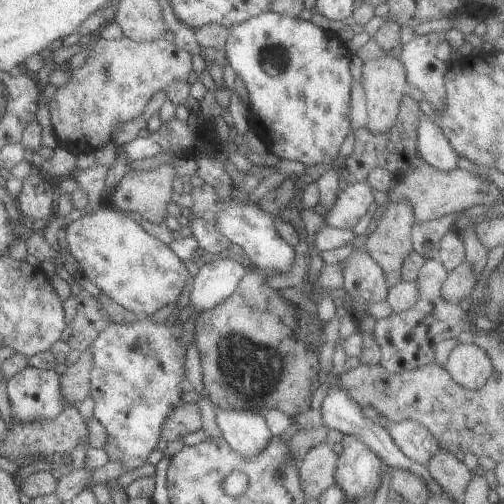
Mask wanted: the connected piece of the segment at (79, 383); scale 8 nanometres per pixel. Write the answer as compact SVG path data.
M87 348L80 352L73 365L67 366L59 375L60 391L67 405L78 406L88 395L92 368L92 354Z

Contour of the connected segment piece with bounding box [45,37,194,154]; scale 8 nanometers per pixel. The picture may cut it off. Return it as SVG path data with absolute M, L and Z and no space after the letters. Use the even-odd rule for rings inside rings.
M127 37L113 40L97 39L89 47L85 62L79 68L69 70L68 79L57 87L51 98L45 102L57 145L67 147L74 154L92 152L105 146L116 128L131 119L137 119L155 92L165 90L170 93L172 85L189 82L194 75L191 61L190 53L163 37L147 42L135 42Z

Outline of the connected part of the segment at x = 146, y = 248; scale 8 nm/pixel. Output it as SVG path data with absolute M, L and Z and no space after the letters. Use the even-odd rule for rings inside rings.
M97 207L95 212L87 210L81 216L64 226L65 244L70 255L81 267L80 272L103 293L109 300L131 311L137 318L145 319L157 309L175 303L183 290L185 281L190 276L168 245L164 245L156 238L149 236L140 226L133 221L129 214L115 208Z

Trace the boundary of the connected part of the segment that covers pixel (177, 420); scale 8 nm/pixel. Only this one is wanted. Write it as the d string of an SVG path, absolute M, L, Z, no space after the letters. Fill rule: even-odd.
M181 403L165 417L159 429L159 438L178 440L200 428L199 408L196 403Z

